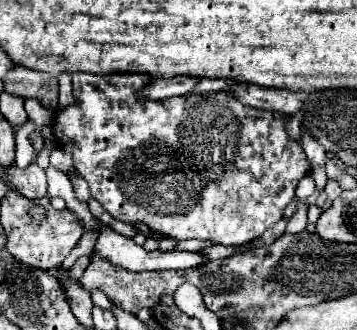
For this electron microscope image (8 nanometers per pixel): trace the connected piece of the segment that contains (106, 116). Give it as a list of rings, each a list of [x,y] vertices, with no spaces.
[[[74,73],[72,75],[76,103],[66,107],[64,111],[56,113],[52,127],[54,127],[56,139],[60,143],[64,143],[66,149],[72,153],[74,169],[88,181],[92,197],[96,197],[114,219],[148,225],[150,229],[160,231],[160,233],[164,233],[172,239],[200,239],[200,241],[212,241],[212,243],[218,243],[218,245],[246,245],[252,239],[260,237],[268,227],[278,223],[282,219],[282,213],[284,213],[286,205],[294,197],[298,181],[310,169],[310,163],[308,163],[306,155],[300,149],[300,143],[292,141],[286,135],[286,129],[284,129],[286,115],[262,113],[262,111],[248,109],[248,105],[242,105],[242,103],[234,101],[234,97],[230,97],[228,93],[222,93],[222,91],[206,93],[206,95],[198,95],[198,97],[196,95],[172,97],[170,101],[134,101],[134,93],[136,93],[134,87],[142,87],[148,81],[150,81],[150,77],[136,75],[136,73],[132,73],[132,75],[128,75],[128,73],[126,75],[110,73],[110,75],[102,75],[102,77],[92,75],[92,73]]]

